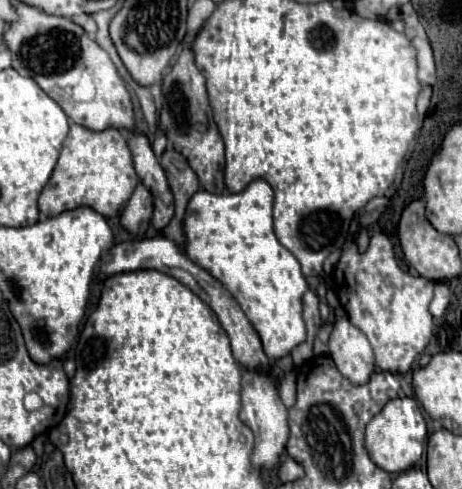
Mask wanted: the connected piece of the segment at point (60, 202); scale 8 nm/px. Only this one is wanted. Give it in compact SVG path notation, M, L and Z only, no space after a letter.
M72 123L50 181L38 197L38 209L42 217L56 217L66 209L78 209L78 205L86 205L98 209L98 213L104 217L116 217L134 193L136 185L138 175L134 171L132 153L120 131L106 129L96 133Z

